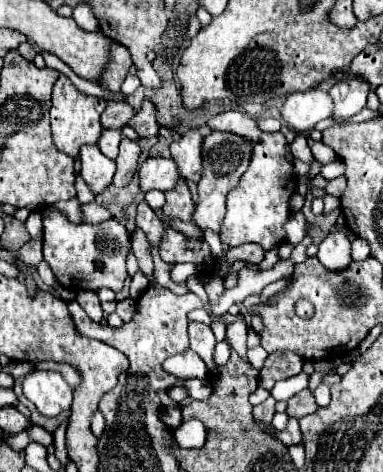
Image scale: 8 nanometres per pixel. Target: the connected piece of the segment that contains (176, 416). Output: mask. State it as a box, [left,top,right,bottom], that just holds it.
[161,408,181,428]

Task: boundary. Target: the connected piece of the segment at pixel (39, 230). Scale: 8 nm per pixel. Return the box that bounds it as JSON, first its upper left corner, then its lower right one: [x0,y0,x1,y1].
[25,212,43,238]

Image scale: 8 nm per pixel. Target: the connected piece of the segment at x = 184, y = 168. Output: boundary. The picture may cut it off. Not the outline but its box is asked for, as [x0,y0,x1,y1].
[171,128,203,182]

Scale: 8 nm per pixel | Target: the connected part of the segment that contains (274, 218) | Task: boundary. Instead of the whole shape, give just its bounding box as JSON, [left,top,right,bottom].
[209,112,297,250]

